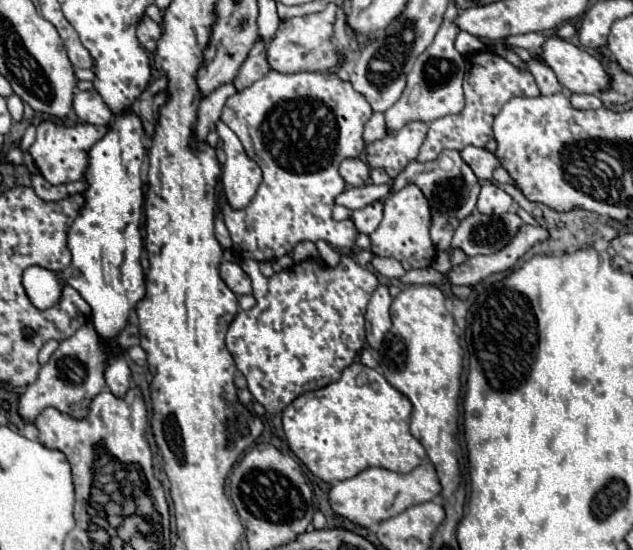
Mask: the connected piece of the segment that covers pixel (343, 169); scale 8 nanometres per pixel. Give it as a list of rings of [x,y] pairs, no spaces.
[[[345,159],[339,167],[339,173],[351,187],[361,187],[369,183],[369,167],[361,159]]]

